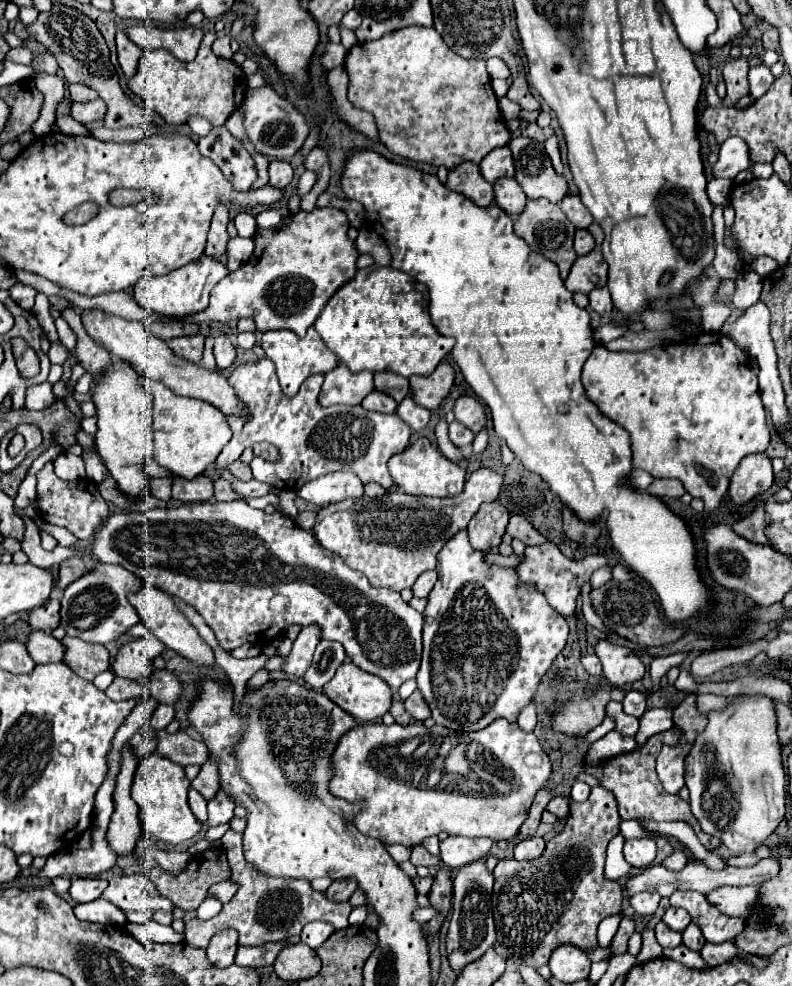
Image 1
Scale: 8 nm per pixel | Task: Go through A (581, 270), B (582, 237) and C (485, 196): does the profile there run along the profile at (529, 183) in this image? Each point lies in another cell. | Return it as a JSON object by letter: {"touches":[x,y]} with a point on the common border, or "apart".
{"A":"apart","B":"apart","C":"apart"}

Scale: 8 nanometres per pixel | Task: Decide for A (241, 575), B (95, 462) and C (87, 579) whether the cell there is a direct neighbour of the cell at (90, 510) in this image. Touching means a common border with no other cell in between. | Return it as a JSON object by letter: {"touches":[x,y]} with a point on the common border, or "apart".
{"A":{"touches":[102,523]},"B":{"touches":[91,480]},"C":"apart"}

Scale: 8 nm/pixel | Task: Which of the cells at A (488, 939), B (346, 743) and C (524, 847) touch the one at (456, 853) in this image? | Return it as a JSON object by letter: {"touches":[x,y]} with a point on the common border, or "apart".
{"A":{"touches":[473,860]},"B":{"touches":[473,837]},"C":"apart"}

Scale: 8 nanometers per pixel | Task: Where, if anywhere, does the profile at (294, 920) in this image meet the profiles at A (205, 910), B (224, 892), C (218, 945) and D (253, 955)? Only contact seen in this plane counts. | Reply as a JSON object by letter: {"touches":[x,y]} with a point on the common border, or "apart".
{"A":{"touches":[211,917]},"B":{"touches":[235,891]},"C":{"touches":[224,930]},"D":{"touches":[268,942]}}

